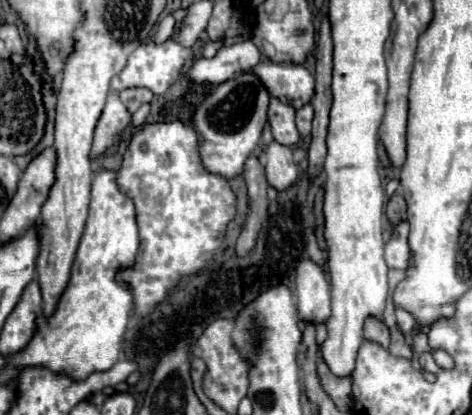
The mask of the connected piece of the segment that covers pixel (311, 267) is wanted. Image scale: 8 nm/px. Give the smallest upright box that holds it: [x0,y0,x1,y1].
[296,259,330,323]

